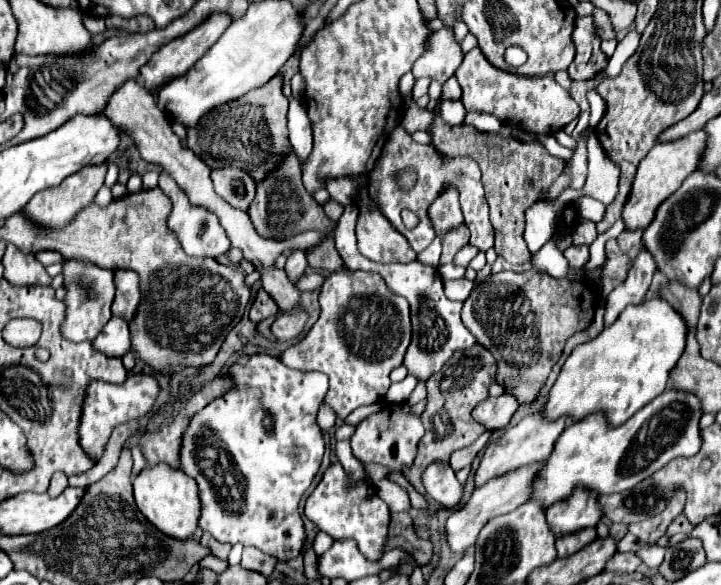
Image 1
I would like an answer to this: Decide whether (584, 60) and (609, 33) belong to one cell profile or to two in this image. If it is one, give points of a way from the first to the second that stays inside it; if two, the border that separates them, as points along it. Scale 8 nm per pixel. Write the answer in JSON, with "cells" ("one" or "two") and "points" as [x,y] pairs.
{"cells":"two","points":[[591,15],[591,18],[594,20],[594,33],[596,34],[596,37],[600,39],[600,41]]}

